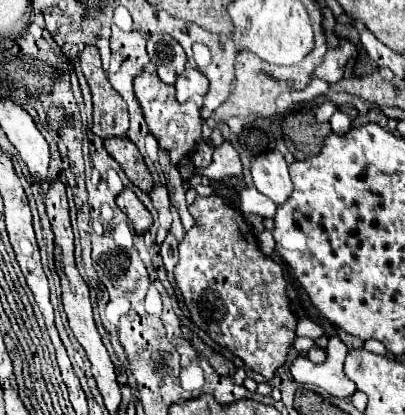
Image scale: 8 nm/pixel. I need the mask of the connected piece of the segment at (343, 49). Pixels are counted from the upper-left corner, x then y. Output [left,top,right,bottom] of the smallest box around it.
[312,39,358,83]

